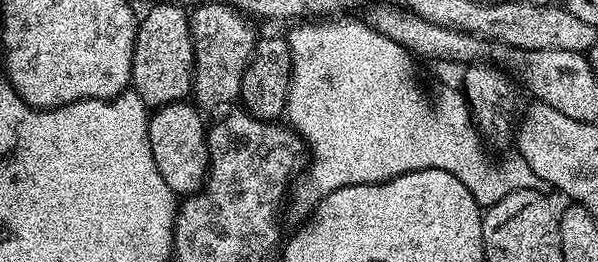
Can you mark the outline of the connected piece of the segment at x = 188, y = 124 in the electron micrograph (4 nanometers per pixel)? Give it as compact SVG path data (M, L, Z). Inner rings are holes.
M189 102L168 104L156 109L149 118L149 141L155 166L159 166L163 182L181 198L200 192L209 174L209 138L204 119L206 117Z

